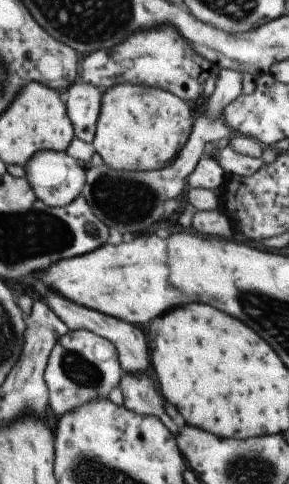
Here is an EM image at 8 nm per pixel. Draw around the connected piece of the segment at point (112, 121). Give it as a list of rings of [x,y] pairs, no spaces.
[[[120,82],[101,93],[92,145],[109,168],[124,172],[163,168],[188,139],[193,106],[152,86]]]

